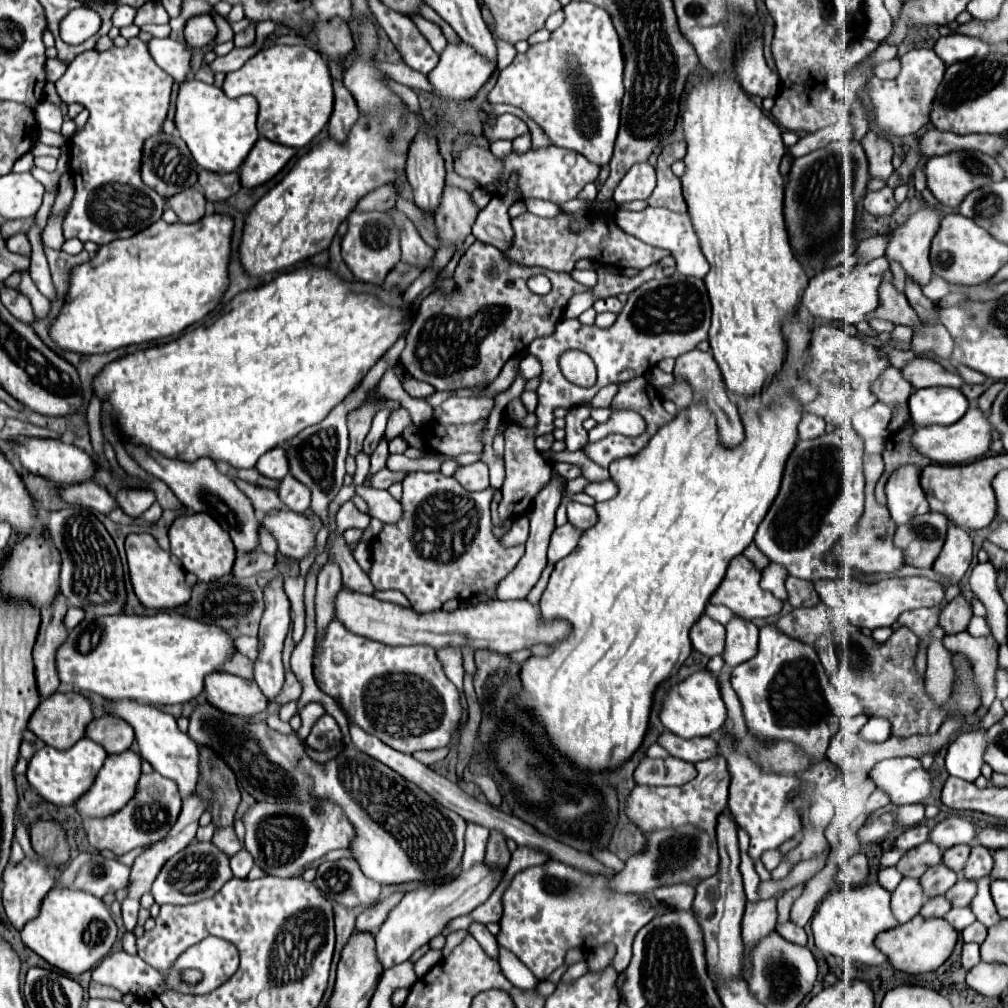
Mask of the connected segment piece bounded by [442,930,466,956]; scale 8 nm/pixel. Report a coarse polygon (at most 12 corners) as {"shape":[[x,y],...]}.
{"shape":[[456,930],[446,936],[442,954],[446,956],[466,936],[466,930]]}

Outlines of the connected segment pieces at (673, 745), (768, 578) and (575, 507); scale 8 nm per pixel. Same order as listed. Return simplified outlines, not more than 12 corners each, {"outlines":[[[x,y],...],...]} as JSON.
{"outlines":[[[662,732],[658,744],[686,762],[718,754],[712,736],[680,738]],[[770,562],[762,572],[762,588],[786,600],[788,570]],[[568,502],[568,520],[586,530],[598,522],[596,510]]]}

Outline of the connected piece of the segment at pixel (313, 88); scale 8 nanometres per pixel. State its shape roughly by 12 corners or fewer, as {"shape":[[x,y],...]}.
{"shape":[[276,44],[222,90],[260,104],[260,136],[292,148],[334,106],[328,64]]}

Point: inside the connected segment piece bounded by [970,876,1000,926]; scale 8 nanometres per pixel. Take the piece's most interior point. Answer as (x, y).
(982, 906)

